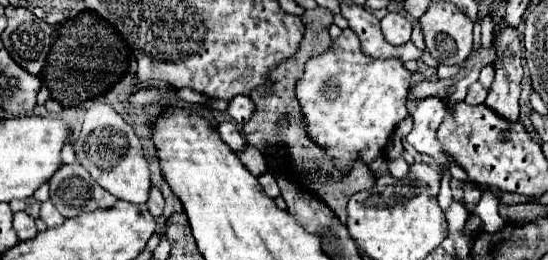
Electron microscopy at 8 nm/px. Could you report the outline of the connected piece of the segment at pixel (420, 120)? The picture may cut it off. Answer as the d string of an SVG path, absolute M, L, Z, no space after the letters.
M425 98L417 104L413 112L413 130L407 134L407 142L419 152L427 154L435 160L441 172L447 172L451 164L451 156L445 154L443 146L437 142L437 128L445 118L445 104L439 98Z

